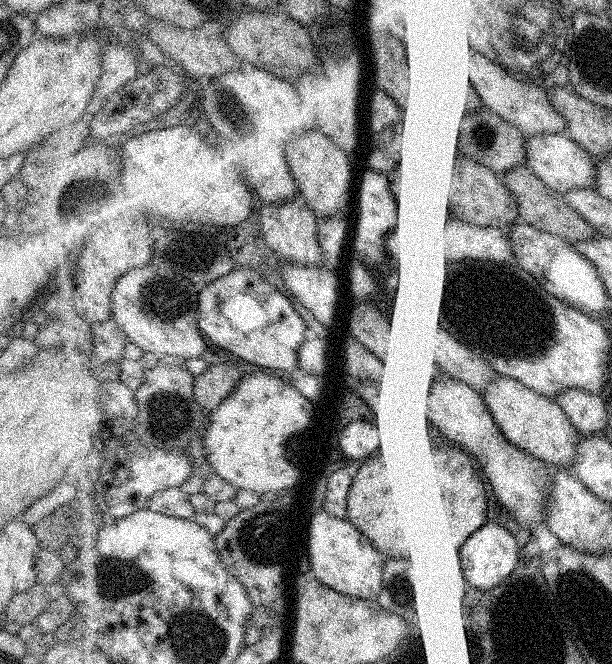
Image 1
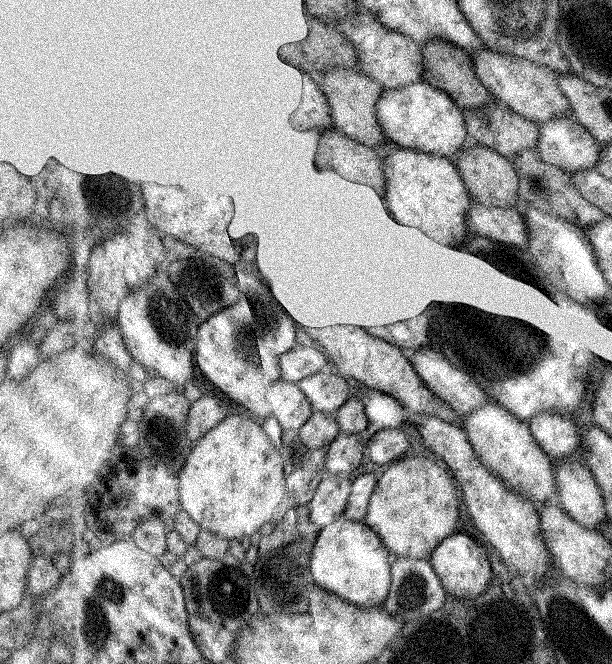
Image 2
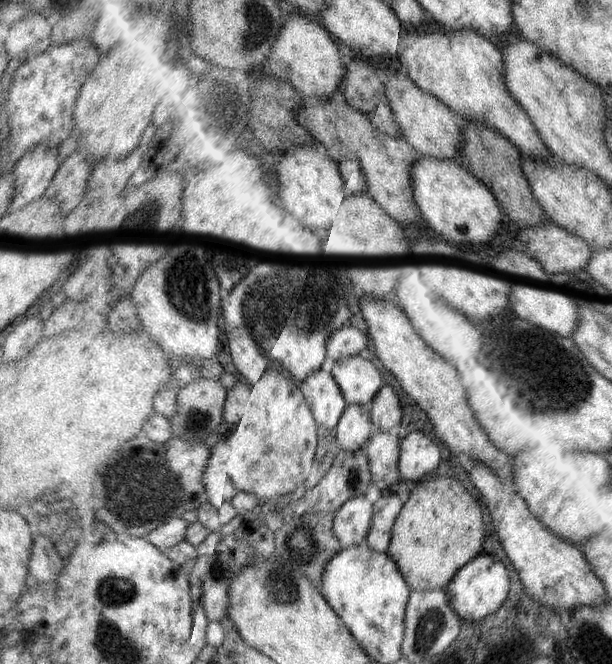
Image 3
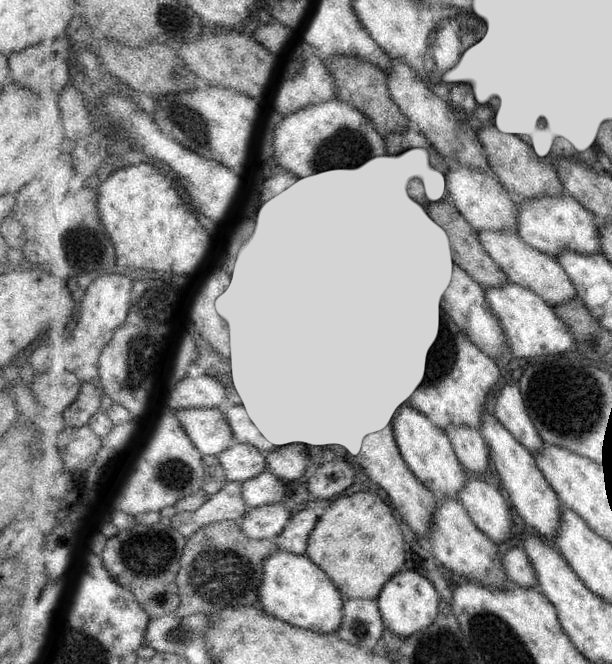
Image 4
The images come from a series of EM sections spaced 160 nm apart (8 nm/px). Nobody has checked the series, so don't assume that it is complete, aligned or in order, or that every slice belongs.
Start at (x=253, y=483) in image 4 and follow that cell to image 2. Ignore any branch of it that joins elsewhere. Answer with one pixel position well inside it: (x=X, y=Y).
(x=346, y=454)

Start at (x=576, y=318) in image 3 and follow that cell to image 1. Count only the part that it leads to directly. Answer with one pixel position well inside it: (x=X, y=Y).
(x=457, y=242)

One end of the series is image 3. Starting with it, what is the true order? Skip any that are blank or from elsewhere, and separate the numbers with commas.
3, 2, 1, 4

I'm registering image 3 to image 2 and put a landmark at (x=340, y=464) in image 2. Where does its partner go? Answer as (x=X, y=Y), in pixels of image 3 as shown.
(x=369, y=479)

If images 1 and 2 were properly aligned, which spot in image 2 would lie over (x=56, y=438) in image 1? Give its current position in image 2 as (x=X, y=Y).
(x=56, y=469)

